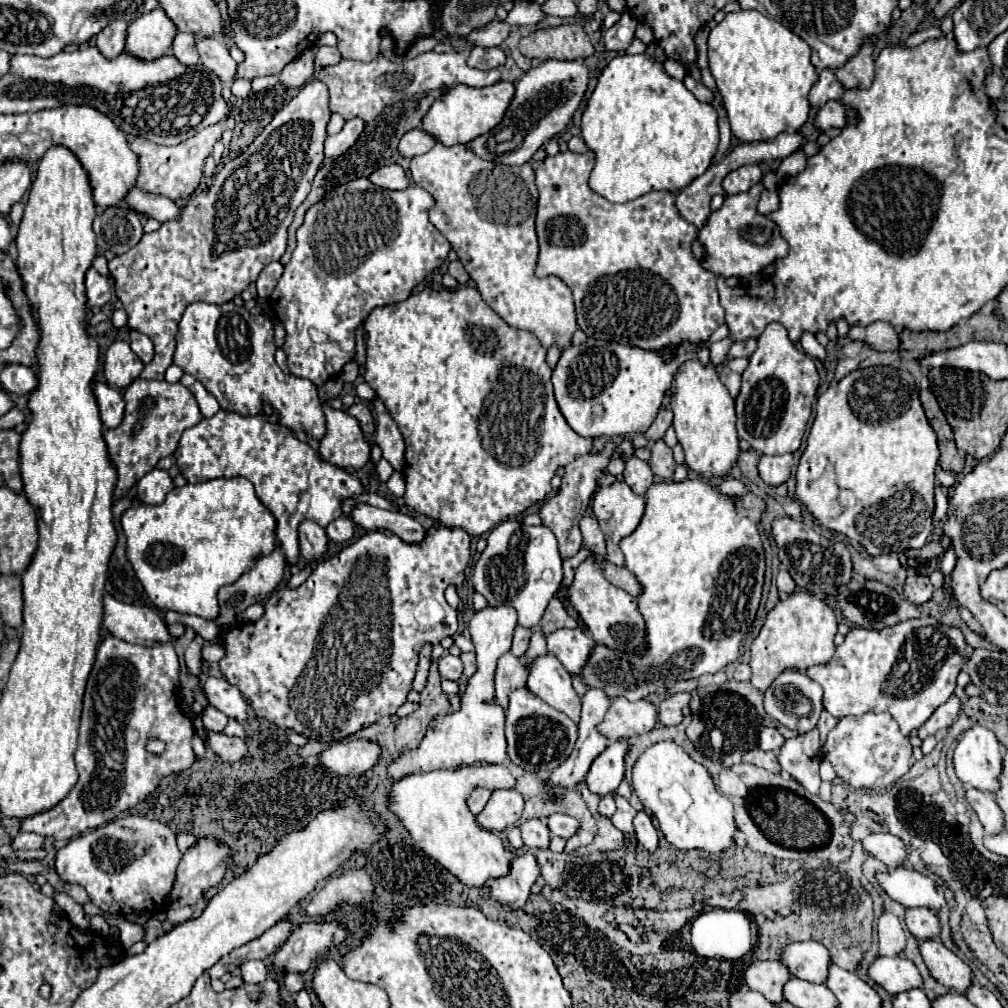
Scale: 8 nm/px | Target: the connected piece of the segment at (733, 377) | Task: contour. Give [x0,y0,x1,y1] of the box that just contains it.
[719,366,740,399]

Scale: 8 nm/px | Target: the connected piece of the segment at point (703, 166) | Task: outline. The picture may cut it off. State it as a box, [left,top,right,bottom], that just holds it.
[582,53,718,203]

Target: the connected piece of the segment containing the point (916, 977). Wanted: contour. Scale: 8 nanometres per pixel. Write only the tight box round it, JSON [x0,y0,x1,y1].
[868,957,922,995]

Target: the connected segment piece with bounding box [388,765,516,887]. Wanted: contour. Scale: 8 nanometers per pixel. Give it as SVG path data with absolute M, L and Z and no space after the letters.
M486 765L486 767L458 767L456 771L448 769L434 769L428 773L412 773L402 779L396 779L388 791L388 809L400 819L416 847L420 847L426 855L436 859L444 869L456 875L462 883L472 887L482 887L490 877L502 877L510 871L510 857L506 857L506 849L498 835L486 831L476 825L472 811L468 809L468 795L476 787L486 789L508 789L514 787L514 777L506 765Z

